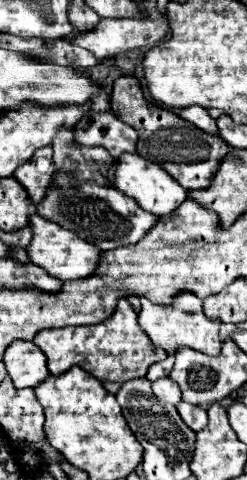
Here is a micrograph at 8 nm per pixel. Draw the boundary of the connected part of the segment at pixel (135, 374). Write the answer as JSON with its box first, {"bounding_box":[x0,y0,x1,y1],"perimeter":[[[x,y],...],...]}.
{"bounding_box":[34,298,168,384],"perimeter":[[[120,298],[116,312],[100,324],[44,330],[34,336],[34,342],[36,346],[40,346],[40,350],[48,358],[50,374],[58,376],[58,374],[64,374],[70,366],[80,366],[88,370],[100,382],[122,382],[124,384],[134,378],[144,378],[150,364],[168,358],[168,352],[164,352],[162,348],[156,348],[152,340],[144,336],[144,332],[140,330],[136,322],[136,312],[126,298]]]}

